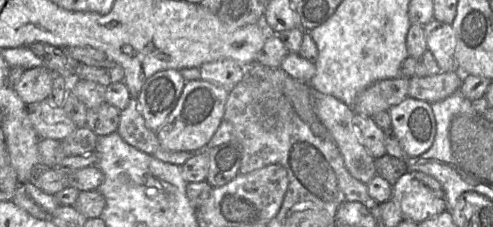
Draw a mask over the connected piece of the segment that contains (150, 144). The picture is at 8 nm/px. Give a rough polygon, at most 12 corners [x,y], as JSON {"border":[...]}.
{"border":[[132,97],[116,132],[157,159],[182,166],[200,152],[167,151],[149,129]]}

